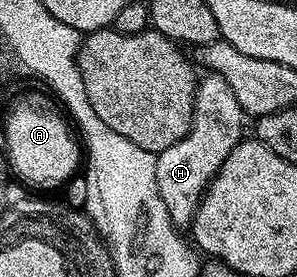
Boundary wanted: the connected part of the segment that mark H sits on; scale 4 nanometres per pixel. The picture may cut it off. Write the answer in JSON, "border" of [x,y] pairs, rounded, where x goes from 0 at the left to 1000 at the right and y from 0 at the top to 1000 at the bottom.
{"border":[[[697,260],[690,274],[670,289],[653,347],[653,426],[633,487],[525,563],[525,675],[589,819],[626,819],[650,798],[697,668],[741,617],[754,574],[768,574],[768,560],[781,560],[788,534],[822,502],[822,412],[808,372],[795,372],[781,314],[768,314],[741,271]]]}

